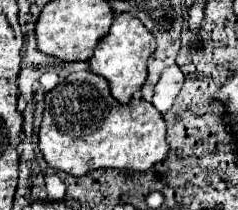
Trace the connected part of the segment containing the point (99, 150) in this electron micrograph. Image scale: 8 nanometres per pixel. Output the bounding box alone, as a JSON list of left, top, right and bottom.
[39,71,169,177]

